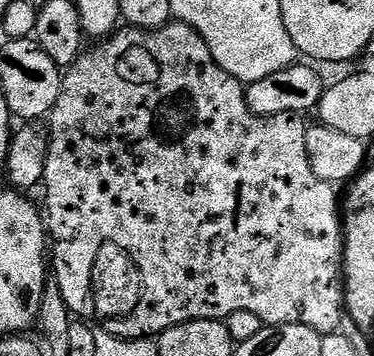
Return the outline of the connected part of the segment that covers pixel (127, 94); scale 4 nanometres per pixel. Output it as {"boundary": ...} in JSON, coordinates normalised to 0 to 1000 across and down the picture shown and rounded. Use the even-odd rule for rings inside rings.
{"boundary":[[[455,59],[439,76],[420,76],[414,87],[385,87],[377,76],[332,70],[302,87],[275,115],[238,129],[217,152],[214,163],[190,188],[179,191],[160,236],[160,270],[134,326],[139,357],[134,354],[134,376],[128,382],[128,438],[123,441],[118,500],[112,506],[112,528],[118,525],[118,570],[112,567],[112,581],[123,596],[123,646],[134,663],[134,761],[144,775],[144,792],[150,792],[155,812],[166,823],[166,846],[176,846],[182,871],[193,876],[195,888],[211,890],[225,902],[233,902],[246,888],[246,840],[241,840],[241,801],[235,801],[235,739],[246,739],[246,699],[257,699],[251,694],[257,683],[294,683],[294,688],[310,688],[326,711],[337,711],[337,722],[348,722],[348,733],[369,750],[369,767],[374,767],[369,846],[364,846],[364,862],[358,862],[358,935],[337,935],[337,952],[422,947],[444,924],[455,924],[465,913],[503,907],[513,896],[583,896],[599,902],[607,899],[615,879],[636,879],[639,874],[679,879],[679,890],[690,890],[722,919],[794,907],[797,913],[818,913],[829,924],[853,930],[864,944],[909,927],[909,910],[925,893],[920,868],[920,787],[914,781],[920,770],[914,570],[912,562],[909,570],[898,562],[901,528],[890,517],[861,508],[850,497],[850,486],[840,486],[840,475],[829,463],[829,441],[818,430],[818,374],[824,371],[826,348],[821,343],[813,346],[813,334],[816,326],[802,317],[743,317],[741,323],[684,323],[676,317],[663,303],[655,236],[626,219],[615,205],[604,205],[604,194],[594,194],[580,183],[561,149],[561,138],[551,126],[551,115],[540,115],[532,93],[495,65]]]}

